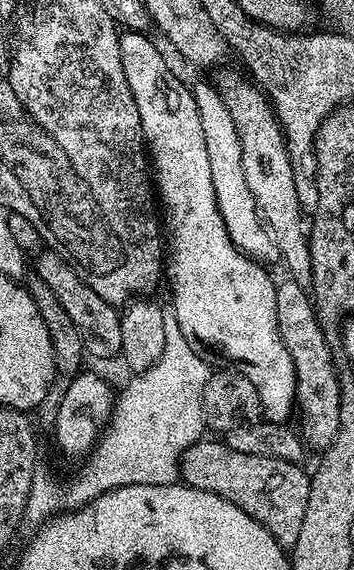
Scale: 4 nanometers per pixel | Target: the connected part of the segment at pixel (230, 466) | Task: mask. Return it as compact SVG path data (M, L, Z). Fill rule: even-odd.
M203 440L192 444L182 454L180 478L187 486L199 486L216 496L236 504L248 516L252 516L283 548L293 548L304 524L304 512L308 512L308 492L311 475L302 471L297 462L272 459L269 456L252 456L236 452L225 441Z

